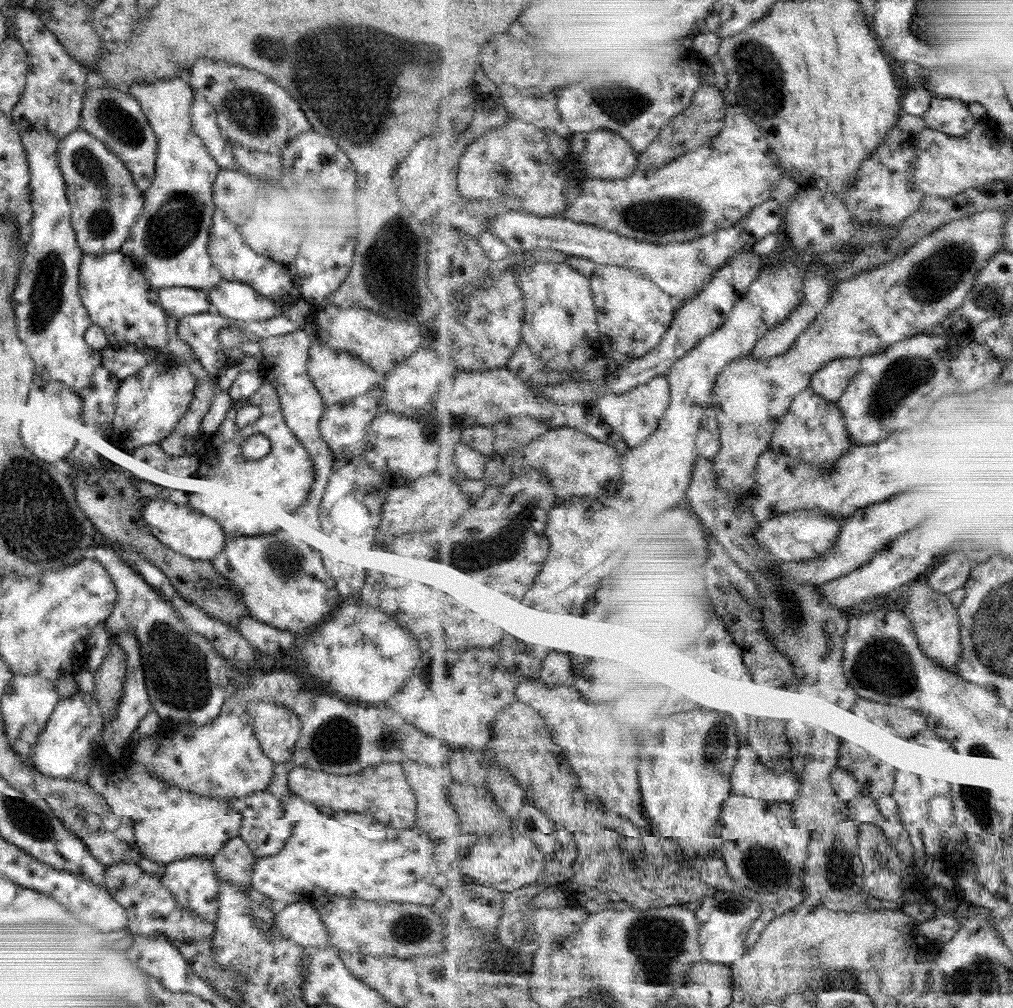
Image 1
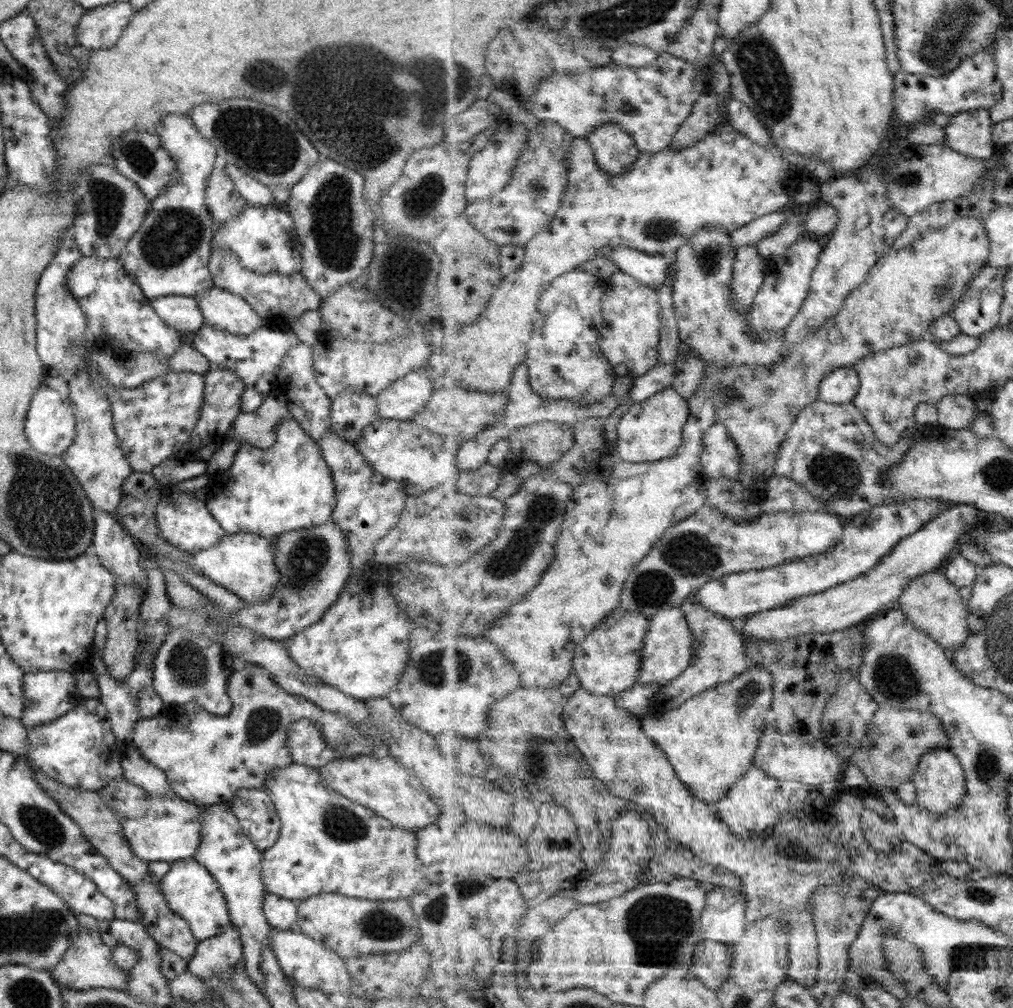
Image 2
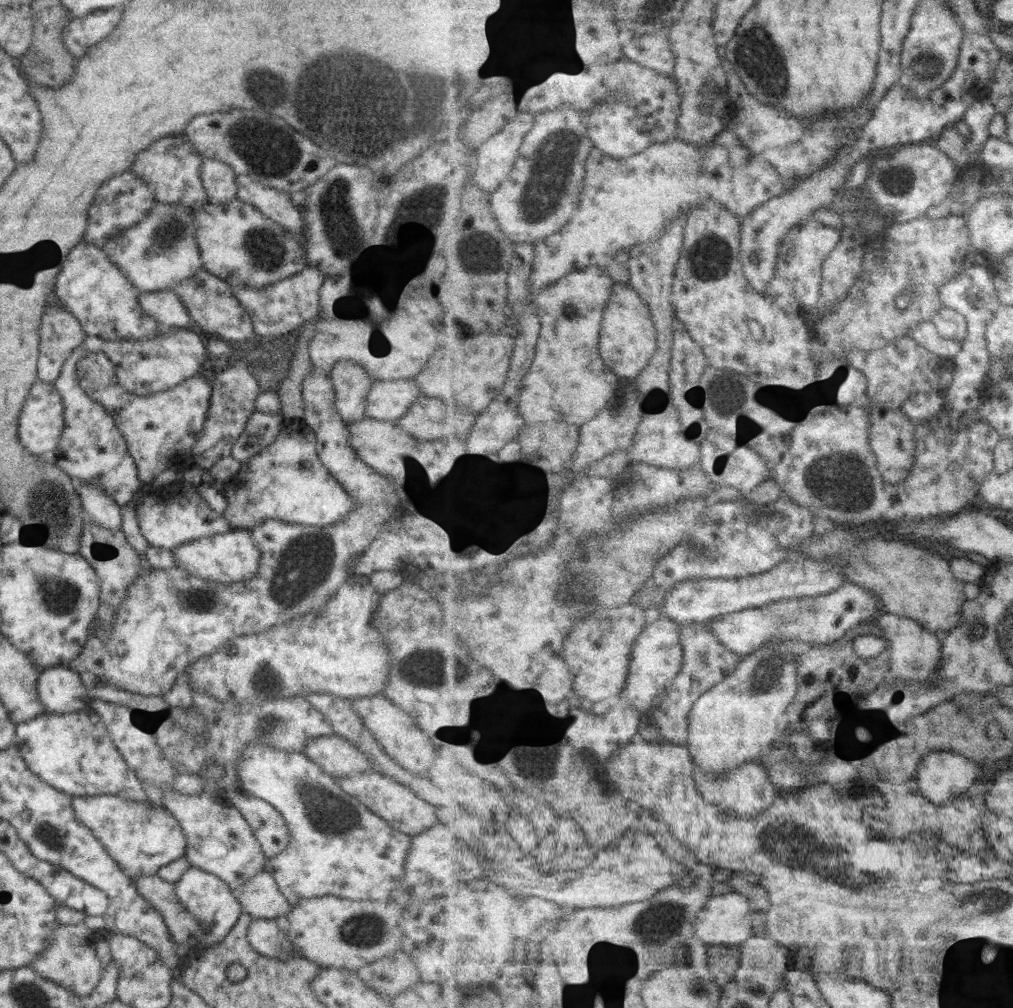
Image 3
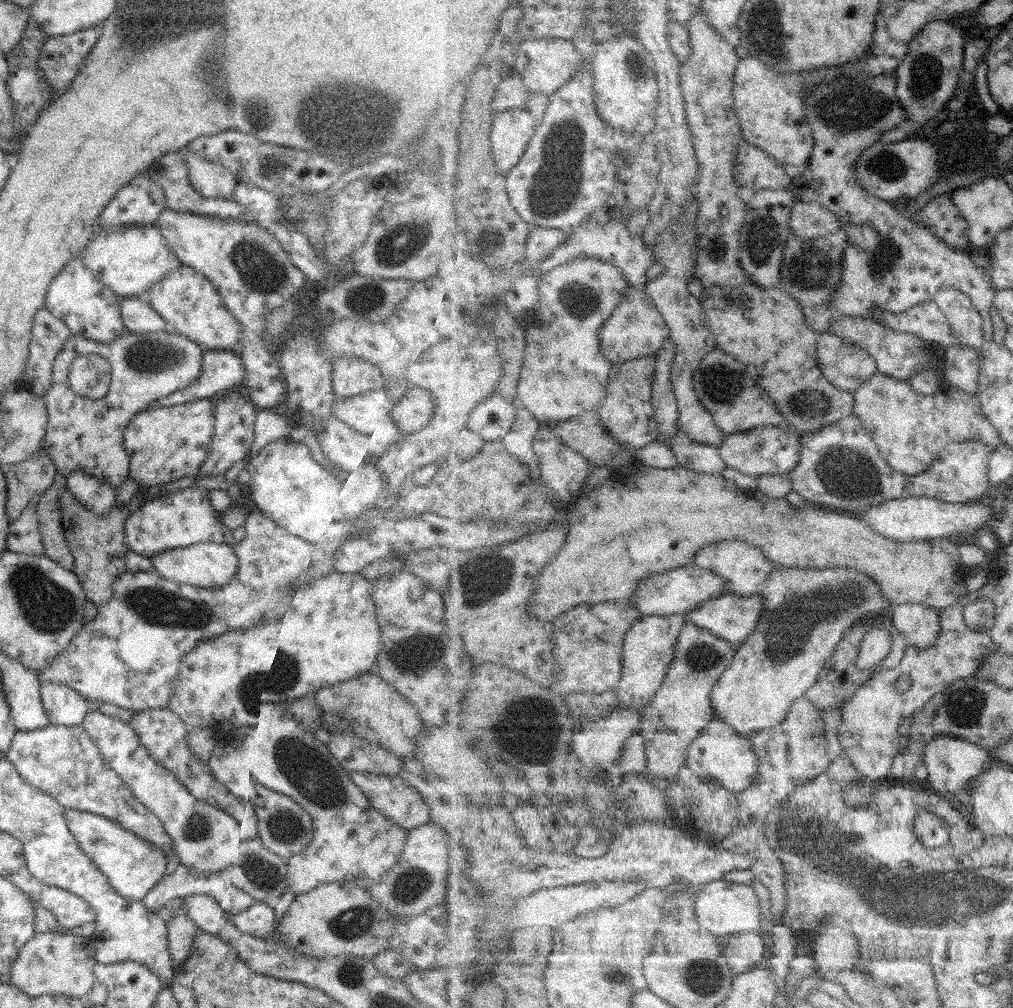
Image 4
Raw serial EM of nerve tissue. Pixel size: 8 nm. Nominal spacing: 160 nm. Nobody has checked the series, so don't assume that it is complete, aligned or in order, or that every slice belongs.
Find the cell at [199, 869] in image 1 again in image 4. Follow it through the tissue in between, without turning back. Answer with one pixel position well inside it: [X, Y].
[206, 913]

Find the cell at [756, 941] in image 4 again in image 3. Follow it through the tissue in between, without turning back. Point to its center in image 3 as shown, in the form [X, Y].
[725, 961]

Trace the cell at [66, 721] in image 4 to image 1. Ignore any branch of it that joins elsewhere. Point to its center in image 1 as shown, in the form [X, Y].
[25, 708]

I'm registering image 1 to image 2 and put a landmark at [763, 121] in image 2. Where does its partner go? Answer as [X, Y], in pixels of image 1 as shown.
[758, 112]

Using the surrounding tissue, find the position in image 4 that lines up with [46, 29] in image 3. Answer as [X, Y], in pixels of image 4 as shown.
[42, 41]

